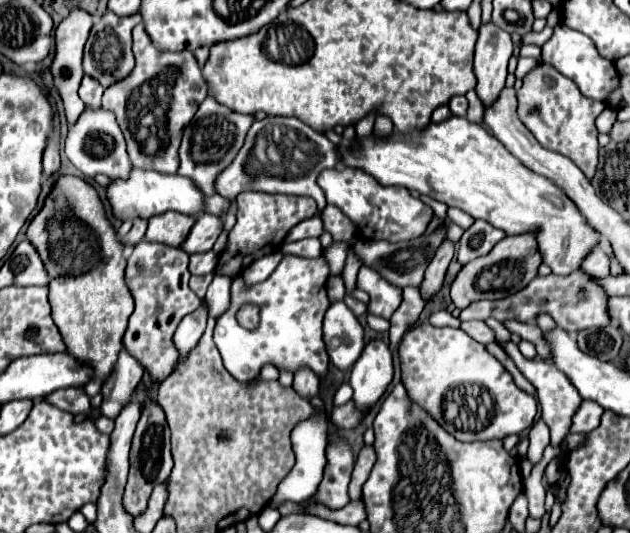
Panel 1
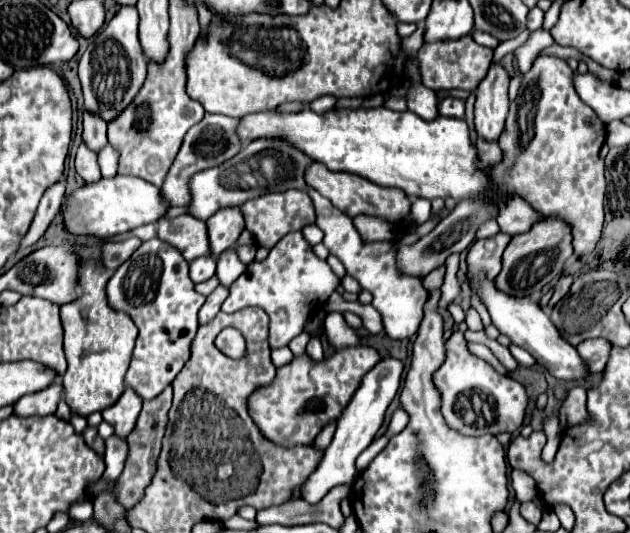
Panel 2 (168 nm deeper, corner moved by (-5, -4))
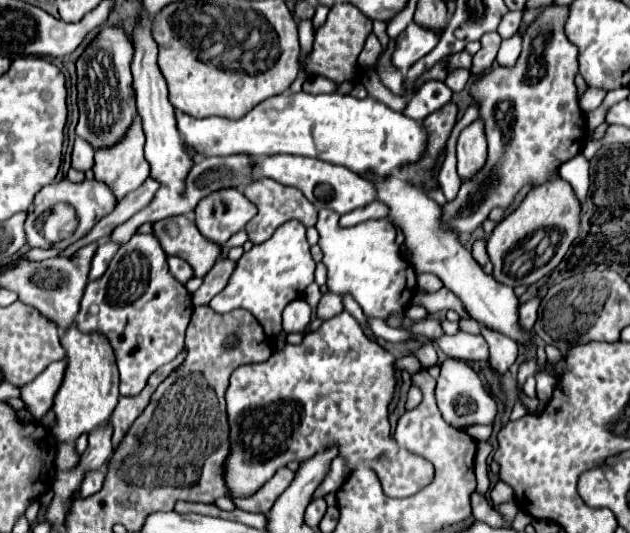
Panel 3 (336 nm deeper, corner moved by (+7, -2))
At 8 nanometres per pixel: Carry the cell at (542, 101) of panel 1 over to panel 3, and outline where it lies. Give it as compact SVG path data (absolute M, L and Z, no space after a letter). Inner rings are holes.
M566 6L544 8L524 36L522 54L512 68L494 68L480 76L470 92L480 102L480 118L486 126L488 158L484 168L462 182L454 200L442 206L442 222L456 234L474 232L494 208L508 210L524 186L542 186L554 180L554 172L574 158L588 136L584 112L578 106L574 76L578 72L576 46L568 42L560 20Z

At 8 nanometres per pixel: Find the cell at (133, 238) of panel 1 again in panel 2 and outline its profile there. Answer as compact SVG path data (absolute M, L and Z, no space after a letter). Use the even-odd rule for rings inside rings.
M136 236L124 240L124 242L108 242L102 246L100 250L100 260L104 262L104 266L108 270L116 270L120 264L124 264L132 252L142 244L142 240L138 240Z

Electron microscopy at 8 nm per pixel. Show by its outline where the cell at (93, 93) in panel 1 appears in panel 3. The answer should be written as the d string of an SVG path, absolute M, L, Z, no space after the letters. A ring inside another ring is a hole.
M84 138L74 140L74 150L72 150L72 166L78 170L88 170L94 164L94 150L90 144L84 142Z

